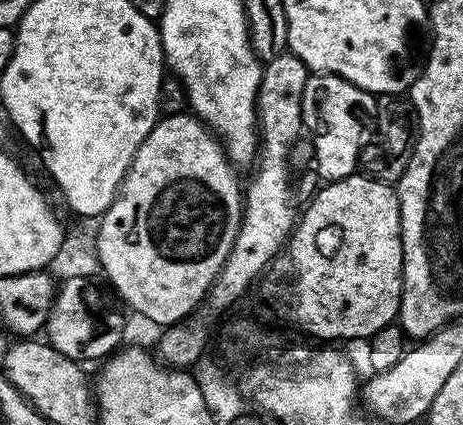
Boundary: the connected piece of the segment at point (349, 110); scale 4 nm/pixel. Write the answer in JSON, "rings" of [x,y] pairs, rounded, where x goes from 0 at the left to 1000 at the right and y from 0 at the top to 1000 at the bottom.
{"rings":[[[678,169],[654,202],[654,301],[676,318],[676,367],[695,426],[717,428],[773,402],[780,351],[793,329],[788,289],[814,261],[816,228],[713,169]]]}

